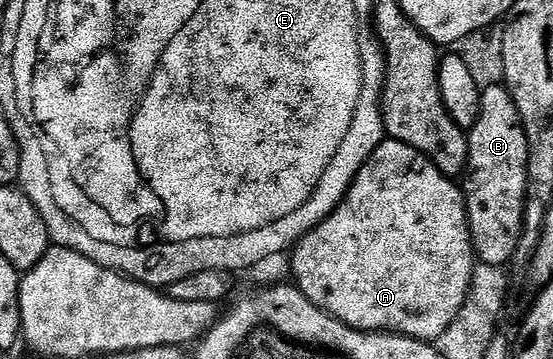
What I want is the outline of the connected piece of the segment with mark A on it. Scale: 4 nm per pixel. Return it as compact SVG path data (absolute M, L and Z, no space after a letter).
M385 138L373 150L373 154L361 166L354 180L351 181L351 189L344 195L343 201L326 216L312 232L307 233L298 244L294 245L291 256L291 272L295 275L294 287L309 298L323 312L328 312L333 318L337 318L343 324L356 328L359 332L381 332L397 336L412 336L415 340L435 342L457 318L461 306L465 302L465 294L469 290L471 271L477 263L475 250L471 246L471 227L467 225L467 205L463 199L460 185L452 177L441 174L437 166L433 166L431 160L424 158L420 152L405 146L405 142Z

